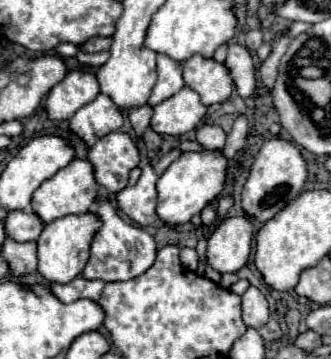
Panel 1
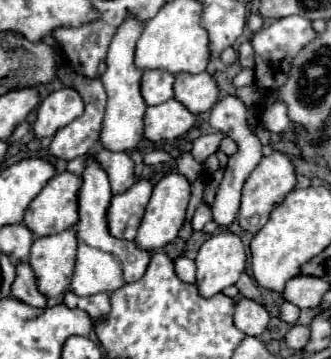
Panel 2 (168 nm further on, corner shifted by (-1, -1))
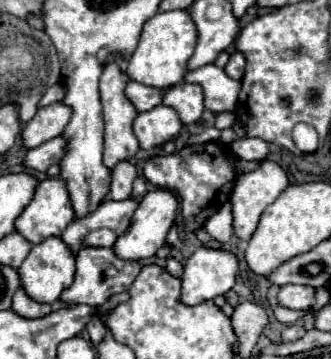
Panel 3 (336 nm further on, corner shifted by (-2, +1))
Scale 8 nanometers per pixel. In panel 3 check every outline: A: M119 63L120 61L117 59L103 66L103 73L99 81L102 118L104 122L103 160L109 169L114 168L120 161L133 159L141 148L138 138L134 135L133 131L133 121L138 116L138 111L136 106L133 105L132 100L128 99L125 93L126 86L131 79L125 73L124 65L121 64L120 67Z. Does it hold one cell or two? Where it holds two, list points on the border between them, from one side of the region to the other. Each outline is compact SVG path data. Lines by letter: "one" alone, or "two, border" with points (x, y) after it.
A: one

